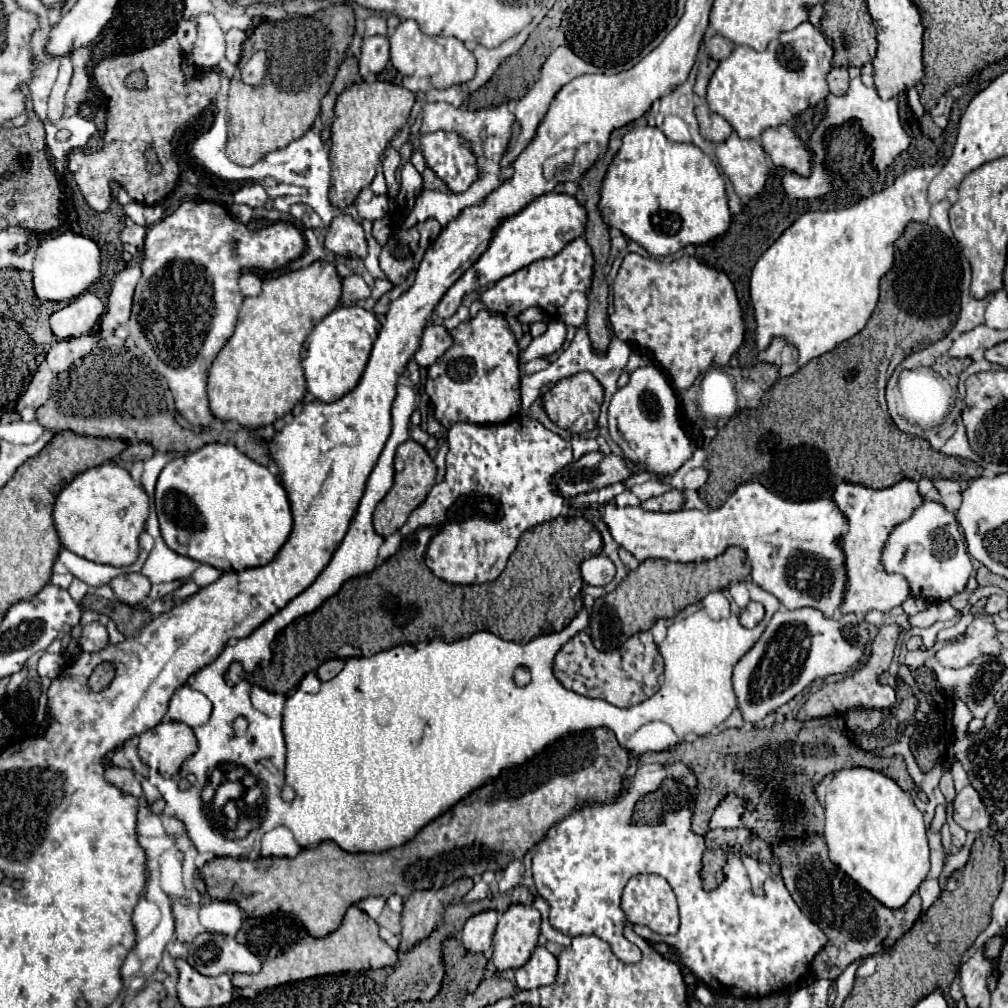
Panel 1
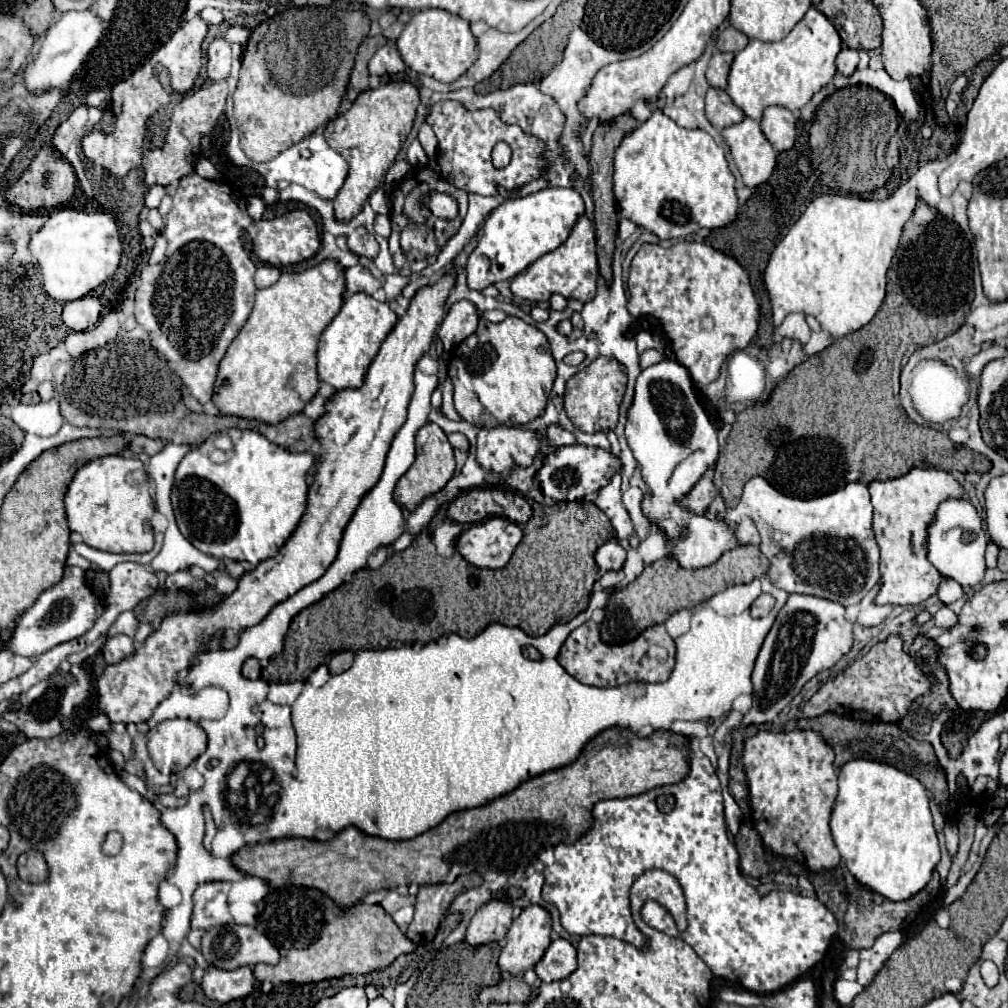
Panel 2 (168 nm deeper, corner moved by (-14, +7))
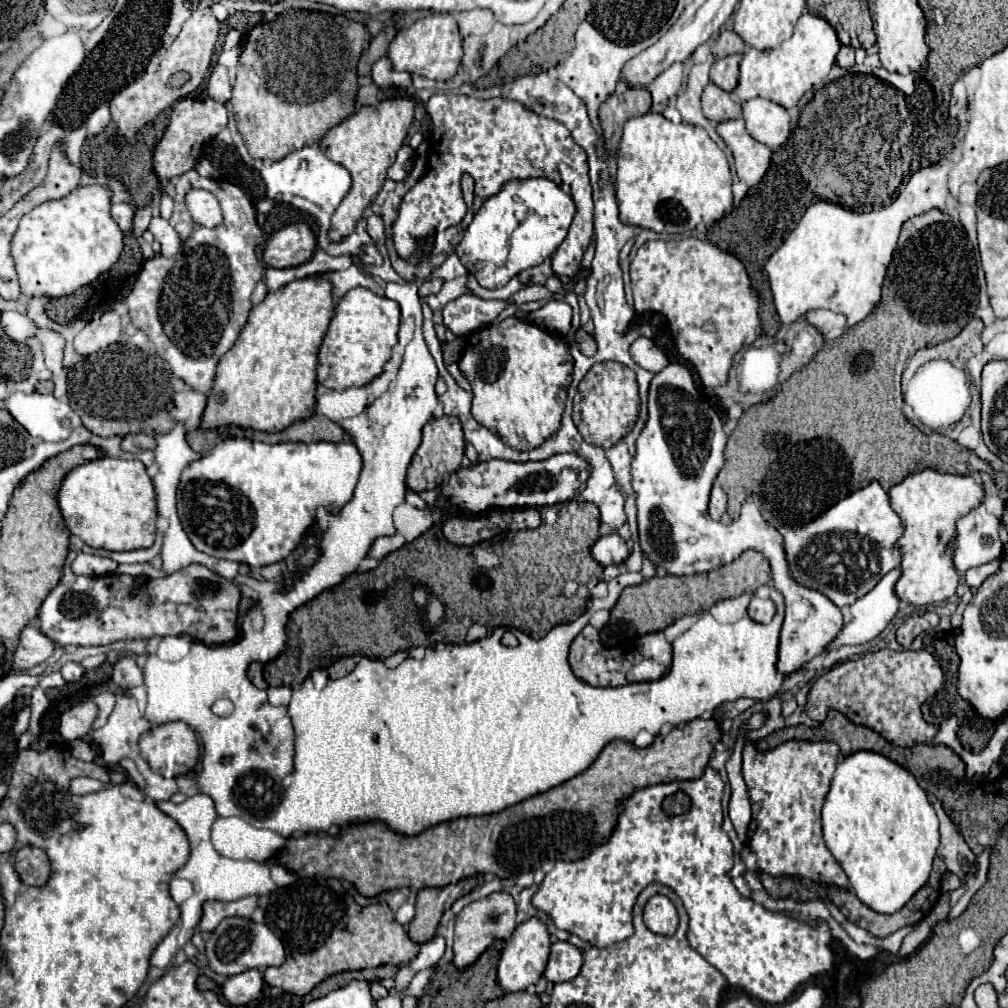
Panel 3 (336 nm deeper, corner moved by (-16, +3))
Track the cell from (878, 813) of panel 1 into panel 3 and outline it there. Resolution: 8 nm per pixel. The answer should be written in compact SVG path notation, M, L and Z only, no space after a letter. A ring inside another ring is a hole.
M864 751L846 757L844 763L836 767L830 793L822 809L822 831L830 853L846 871L854 893L878 913L900 911L910 897L926 885L932 871L932 861L940 847L938 817L924 789L920 789L916 779L894 761L878 753Z

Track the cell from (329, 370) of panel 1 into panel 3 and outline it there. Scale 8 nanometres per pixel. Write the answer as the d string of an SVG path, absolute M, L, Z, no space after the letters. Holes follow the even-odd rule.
M350 289L336 305L336 315L320 345L318 383L334 391L344 391L374 381L382 373L384 363L392 357L392 347L398 343L398 321L400 307L396 301L380 297L370 289Z

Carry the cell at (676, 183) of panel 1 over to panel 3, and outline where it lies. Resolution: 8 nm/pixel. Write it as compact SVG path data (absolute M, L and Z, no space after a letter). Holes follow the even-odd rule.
M646 113L644 117L634 117L624 125L624 133L620 139L620 147L618 147L618 173L616 173L616 201L618 201L618 209L620 209L620 221L624 221L626 225L638 225L644 229L652 229L656 233L688 233L694 231L696 225L704 223L704 225L714 225L716 221L720 221L722 217L726 217L732 209L732 177L730 177L730 167L728 167L728 159L724 155L724 151L708 137L708 133L702 127L696 125L688 125L688 123L672 123L668 121L664 115L660 113Z

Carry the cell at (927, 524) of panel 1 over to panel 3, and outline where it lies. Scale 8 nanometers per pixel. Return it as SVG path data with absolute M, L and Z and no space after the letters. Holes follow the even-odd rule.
M982 505L956 521L954 567L958 573L1002 557L1004 547L998 539L998 525L998 517Z

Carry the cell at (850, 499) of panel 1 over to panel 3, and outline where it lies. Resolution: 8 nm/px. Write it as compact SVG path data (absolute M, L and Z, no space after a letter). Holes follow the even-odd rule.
M924 469L908 475L902 483L888 491L890 505L902 519L904 533L898 539L900 549L900 579L896 581L896 595L900 601L922 607L946 601L956 593L960 575L952 569L952 537L954 523L964 513L982 503L984 491L972 477L942 475L934 469Z

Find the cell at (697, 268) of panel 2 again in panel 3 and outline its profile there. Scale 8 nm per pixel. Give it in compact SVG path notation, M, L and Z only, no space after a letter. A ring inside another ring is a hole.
M694 237L684 241L668 241L668 243L646 241L630 263L630 279L632 279L636 313L638 315L646 311L662 313L670 323L678 353L686 361L690 361L690 365L700 375L702 383L706 387L726 385L732 357L744 347L746 341L748 345L756 341L756 329L760 327L758 293L750 285L744 265L734 255L720 251L710 241L700 241Z

